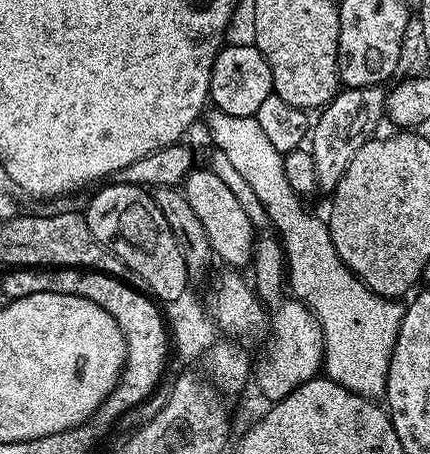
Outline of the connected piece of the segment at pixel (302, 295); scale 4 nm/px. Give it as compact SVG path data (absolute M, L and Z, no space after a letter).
M212 110L208 116L208 132L212 135L214 148L227 155L231 165L246 178L247 185L254 190L255 196L265 207L271 220L271 227L277 228L283 251L286 253L286 280L292 284L291 295L304 303L316 316L324 331L324 362L323 371L327 379L338 382L346 390L359 396L380 398L388 390L388 371L390 358L394 350L396 335L404 317L405 305L399 299L379 296L357 278L338 258L338 250L334 250L332 235L327 223L316 216L300 209L301 197L290 188L283 174L285 153L274 148L273 143L266 138L266 133L258 126L255 116L239 116Z

